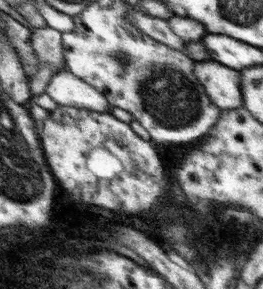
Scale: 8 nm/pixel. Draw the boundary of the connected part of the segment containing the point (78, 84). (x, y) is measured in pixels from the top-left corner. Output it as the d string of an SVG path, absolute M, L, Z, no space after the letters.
M71 71L56 73L46 91L59 105L86 108L102 113L112 109L110 100L104 93Z

